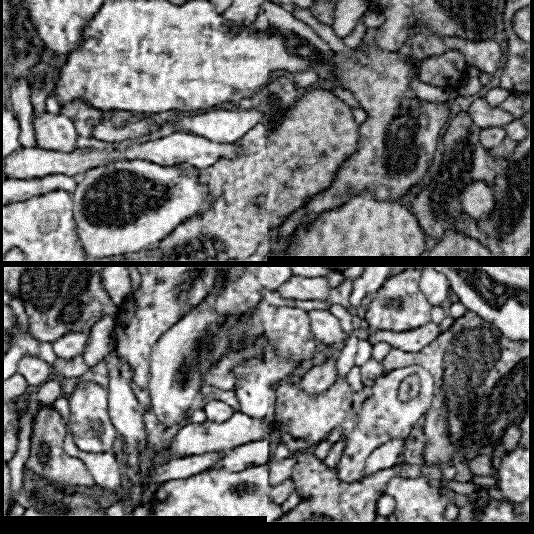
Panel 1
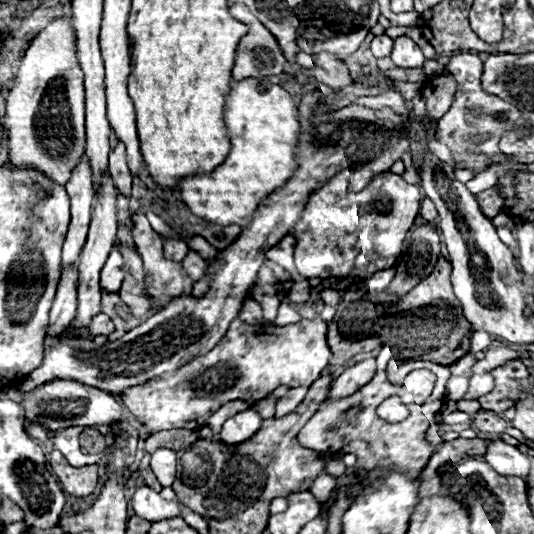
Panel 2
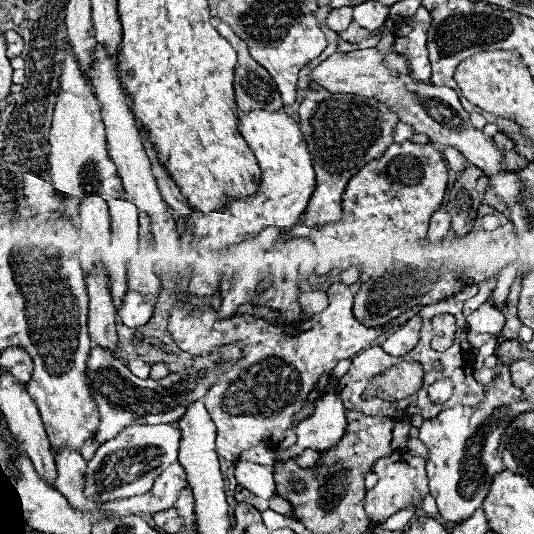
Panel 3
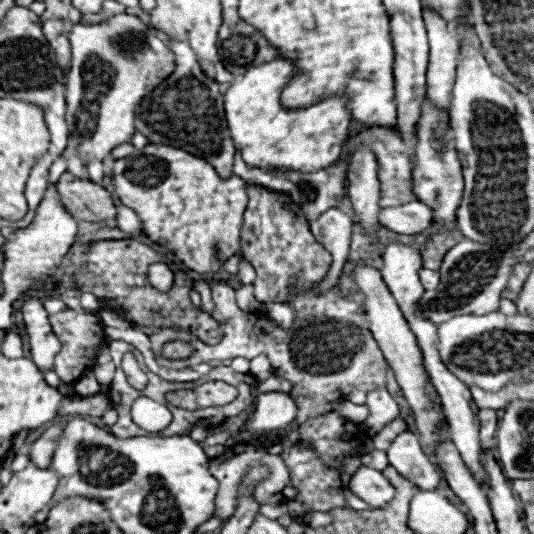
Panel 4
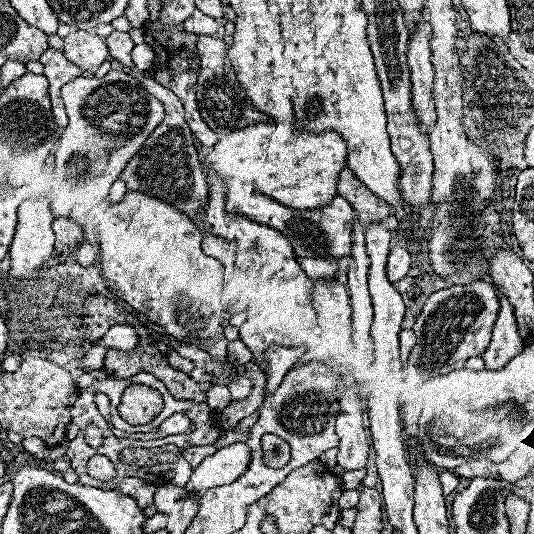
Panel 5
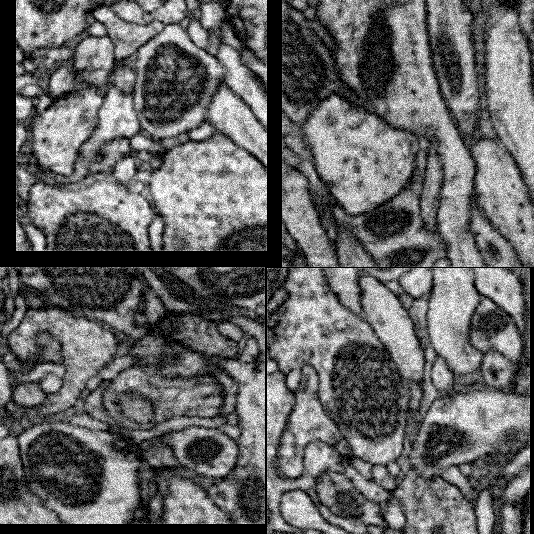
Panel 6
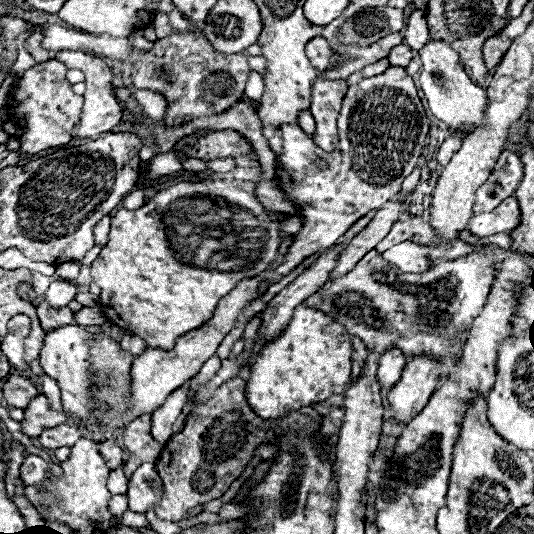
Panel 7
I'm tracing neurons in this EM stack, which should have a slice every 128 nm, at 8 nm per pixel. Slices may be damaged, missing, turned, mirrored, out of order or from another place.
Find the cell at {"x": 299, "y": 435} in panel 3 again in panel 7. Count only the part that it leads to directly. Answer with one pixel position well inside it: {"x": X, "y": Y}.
{"x": 234, "y": 24}

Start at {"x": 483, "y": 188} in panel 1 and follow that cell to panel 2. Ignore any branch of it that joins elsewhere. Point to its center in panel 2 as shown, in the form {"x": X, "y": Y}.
{"x": 326, "y": 68}

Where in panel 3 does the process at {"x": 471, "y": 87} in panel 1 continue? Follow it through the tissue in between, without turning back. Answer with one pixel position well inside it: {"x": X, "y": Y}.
{"x": 409, "y": 6}

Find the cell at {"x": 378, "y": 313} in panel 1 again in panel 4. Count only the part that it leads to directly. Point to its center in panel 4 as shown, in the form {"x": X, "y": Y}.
{"x": 80, "y": 333}

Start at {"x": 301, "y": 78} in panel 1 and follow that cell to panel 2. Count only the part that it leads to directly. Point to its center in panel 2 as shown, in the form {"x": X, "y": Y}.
{"x": 428, "y": 212}

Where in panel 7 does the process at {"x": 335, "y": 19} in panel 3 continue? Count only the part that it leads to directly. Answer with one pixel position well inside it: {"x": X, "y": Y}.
{"x": 145, "y": 489}

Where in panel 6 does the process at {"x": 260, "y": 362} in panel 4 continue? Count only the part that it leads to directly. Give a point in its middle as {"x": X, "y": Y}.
{"x": 360, "y": 385}

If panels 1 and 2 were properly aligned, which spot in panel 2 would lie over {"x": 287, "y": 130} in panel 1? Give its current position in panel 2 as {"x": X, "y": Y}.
{"x": 396, "y": 242}

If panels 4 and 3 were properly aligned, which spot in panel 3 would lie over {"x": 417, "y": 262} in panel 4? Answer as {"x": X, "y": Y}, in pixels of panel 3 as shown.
{"x": 139, "y": 353}

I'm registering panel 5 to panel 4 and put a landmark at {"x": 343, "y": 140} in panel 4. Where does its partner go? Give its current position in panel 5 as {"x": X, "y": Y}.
{"x": 336, "y": 187}

